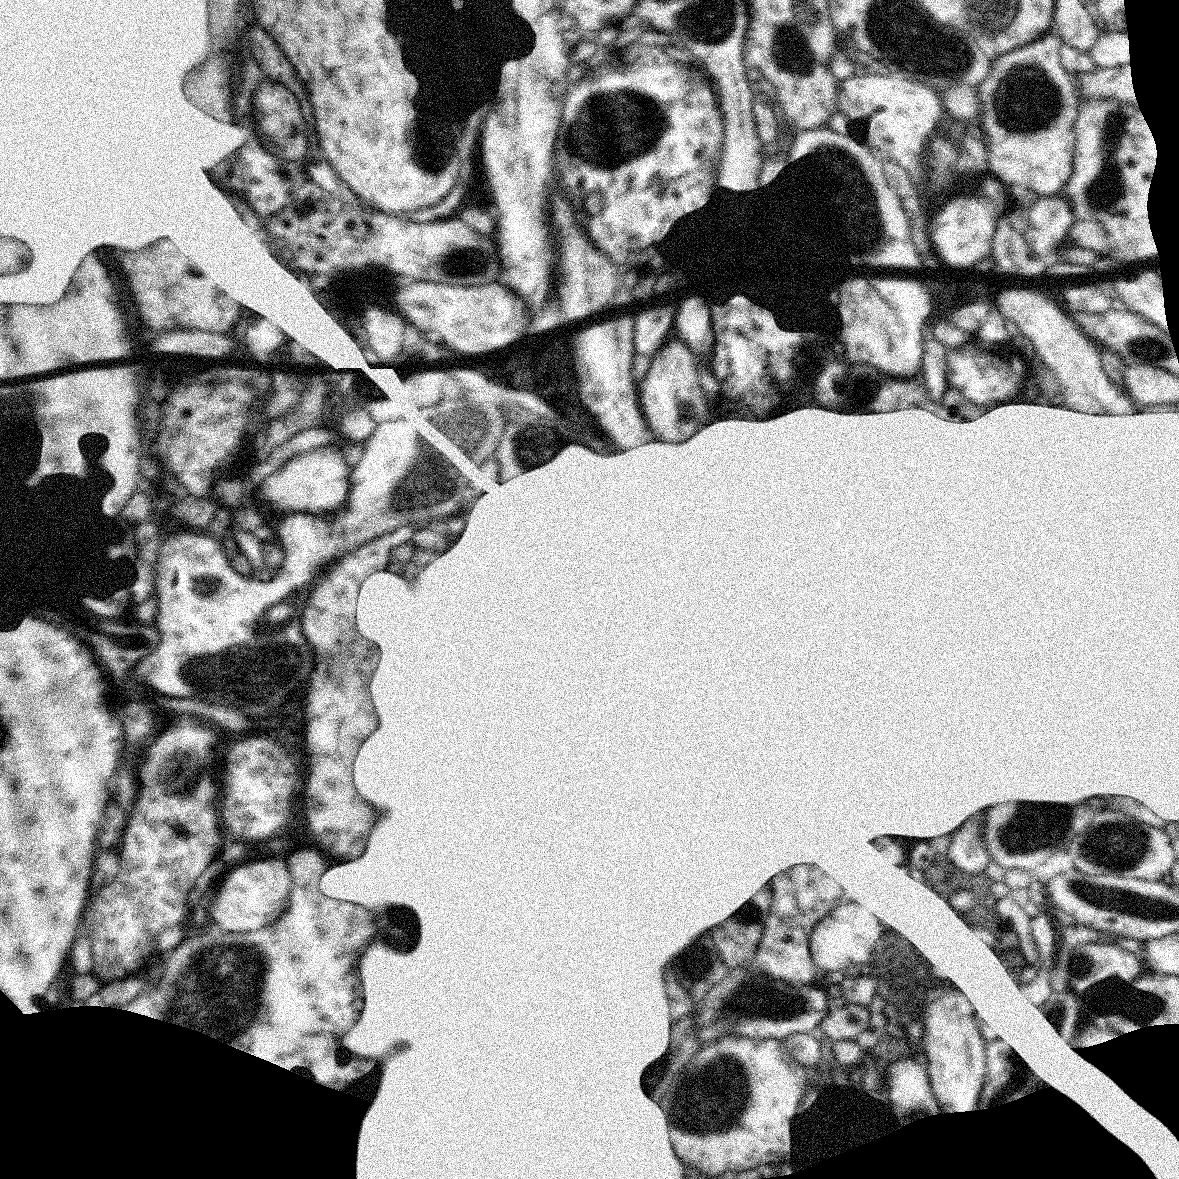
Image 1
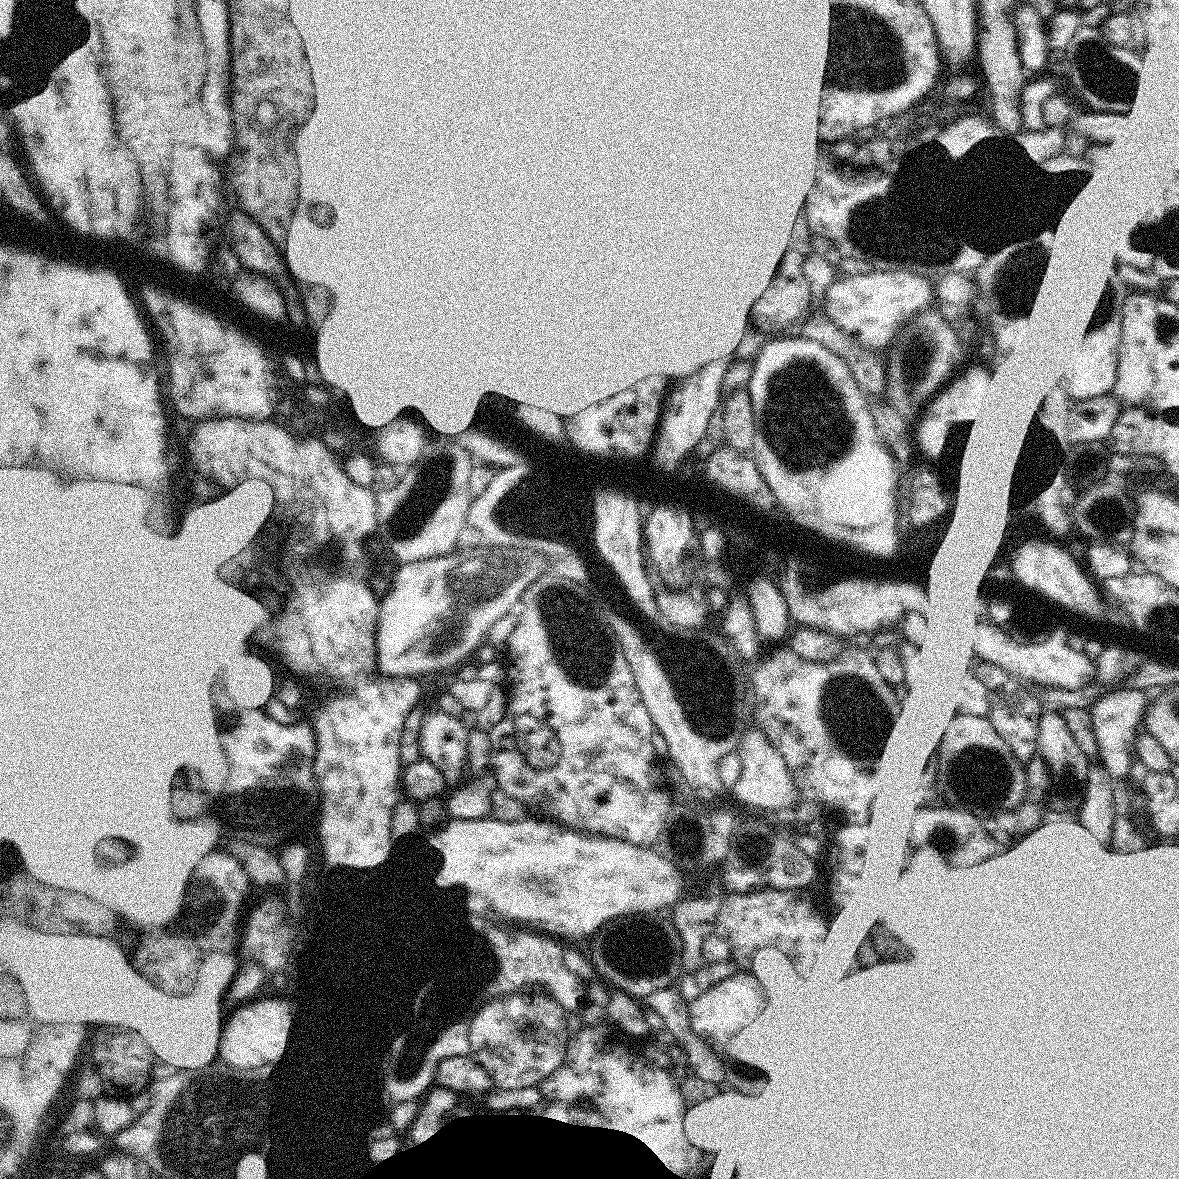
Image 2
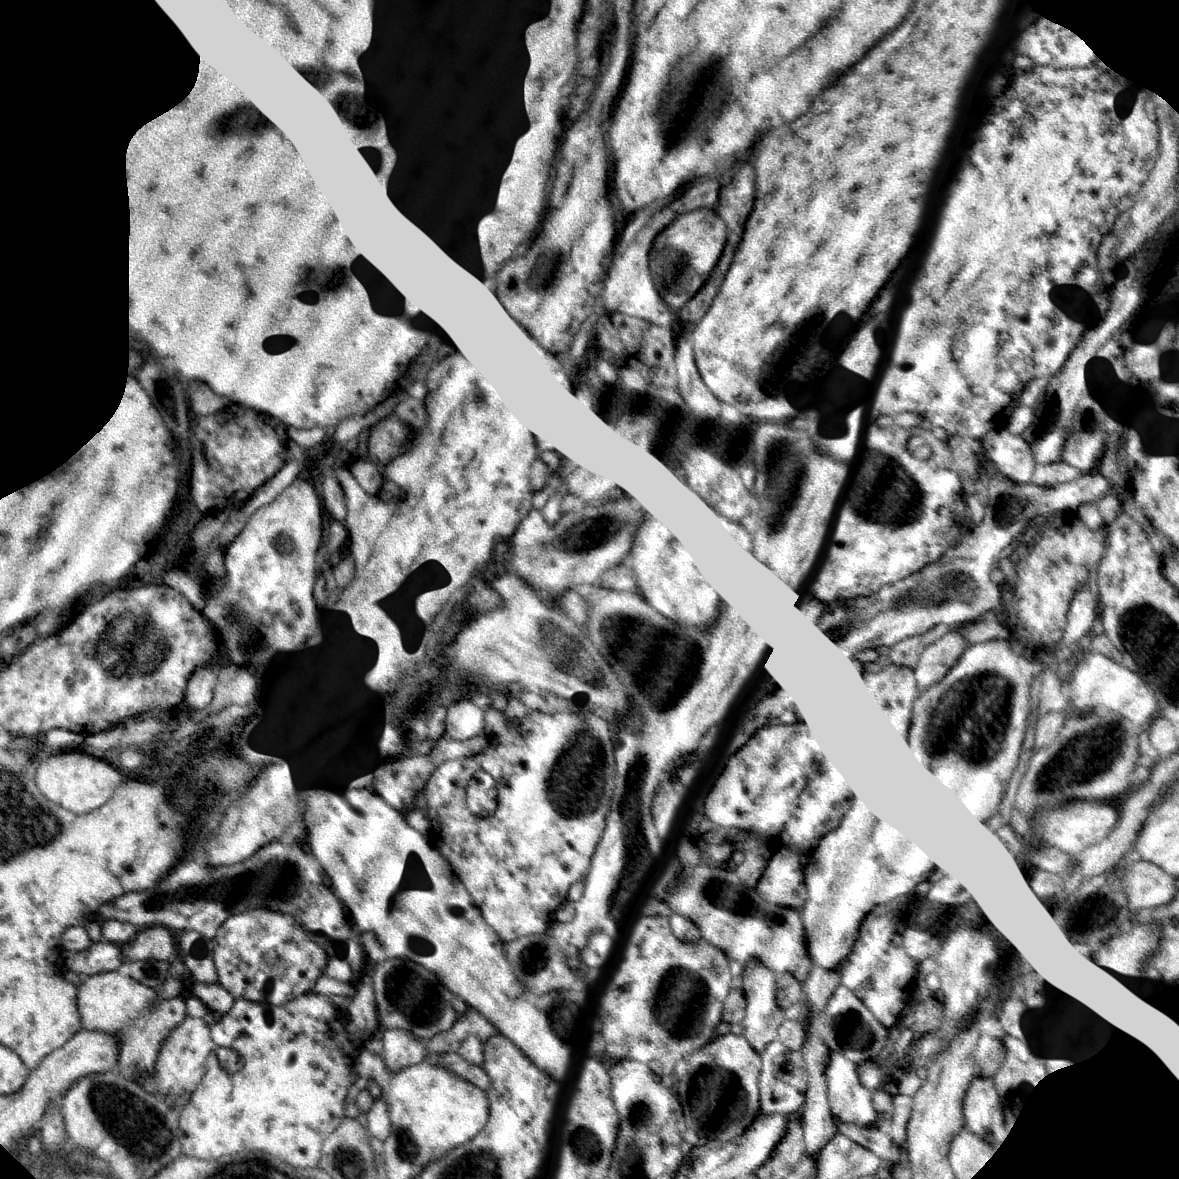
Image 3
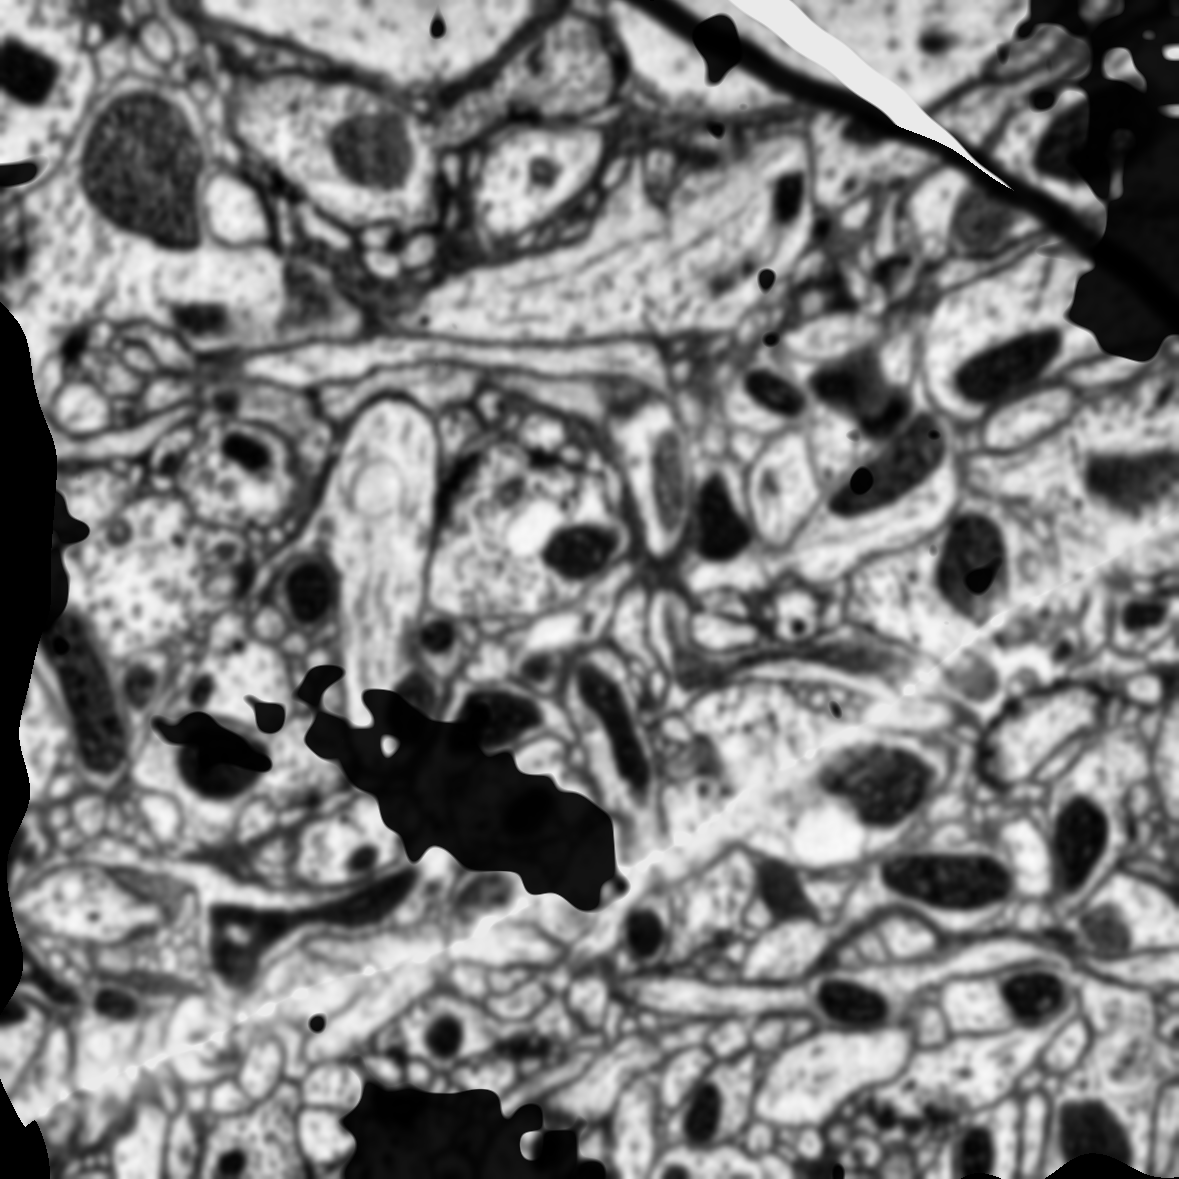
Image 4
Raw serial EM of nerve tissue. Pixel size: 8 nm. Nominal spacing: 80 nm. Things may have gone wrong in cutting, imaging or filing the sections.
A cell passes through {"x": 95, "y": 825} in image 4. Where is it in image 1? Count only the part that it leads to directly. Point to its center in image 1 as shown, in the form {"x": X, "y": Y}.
{"x": 844, "y": 1025}

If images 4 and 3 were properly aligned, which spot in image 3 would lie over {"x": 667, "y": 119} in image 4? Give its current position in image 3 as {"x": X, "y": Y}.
{"x": 338, "y": 431}

